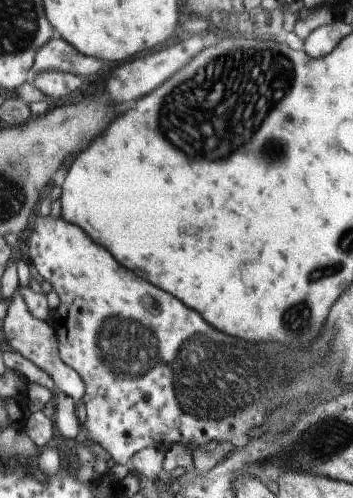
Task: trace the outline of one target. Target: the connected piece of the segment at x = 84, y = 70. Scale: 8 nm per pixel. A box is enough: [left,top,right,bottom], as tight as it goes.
[31,35,101,76]

